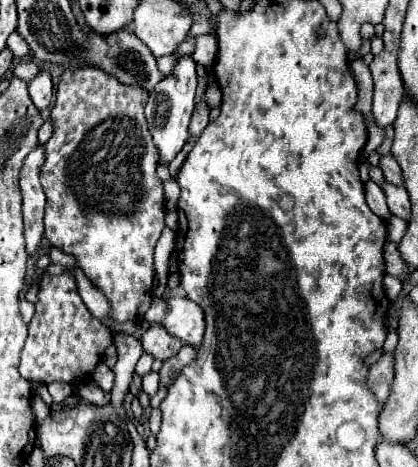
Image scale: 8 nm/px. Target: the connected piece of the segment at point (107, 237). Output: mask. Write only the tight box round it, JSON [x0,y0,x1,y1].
[41,67,165,321]

